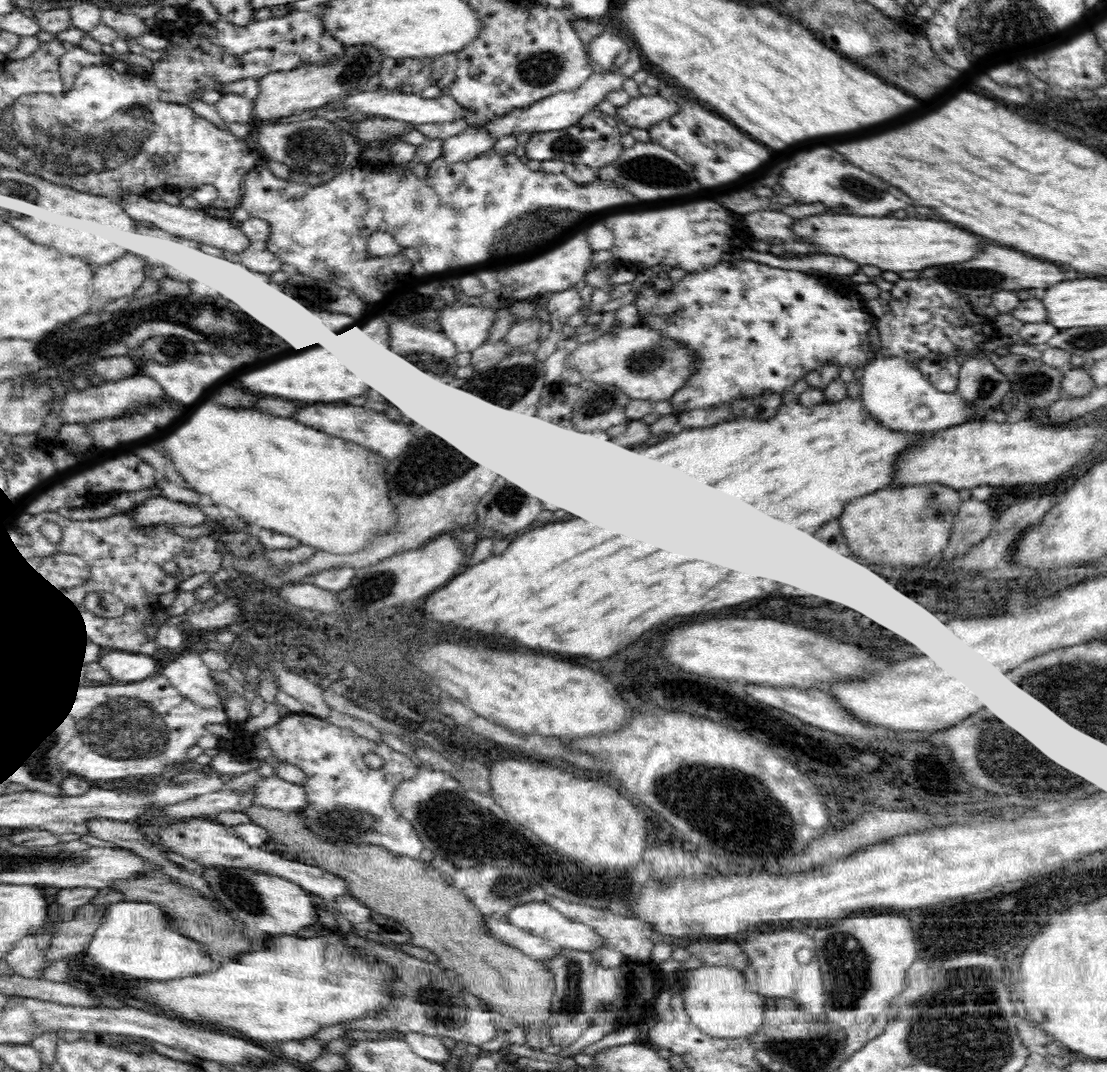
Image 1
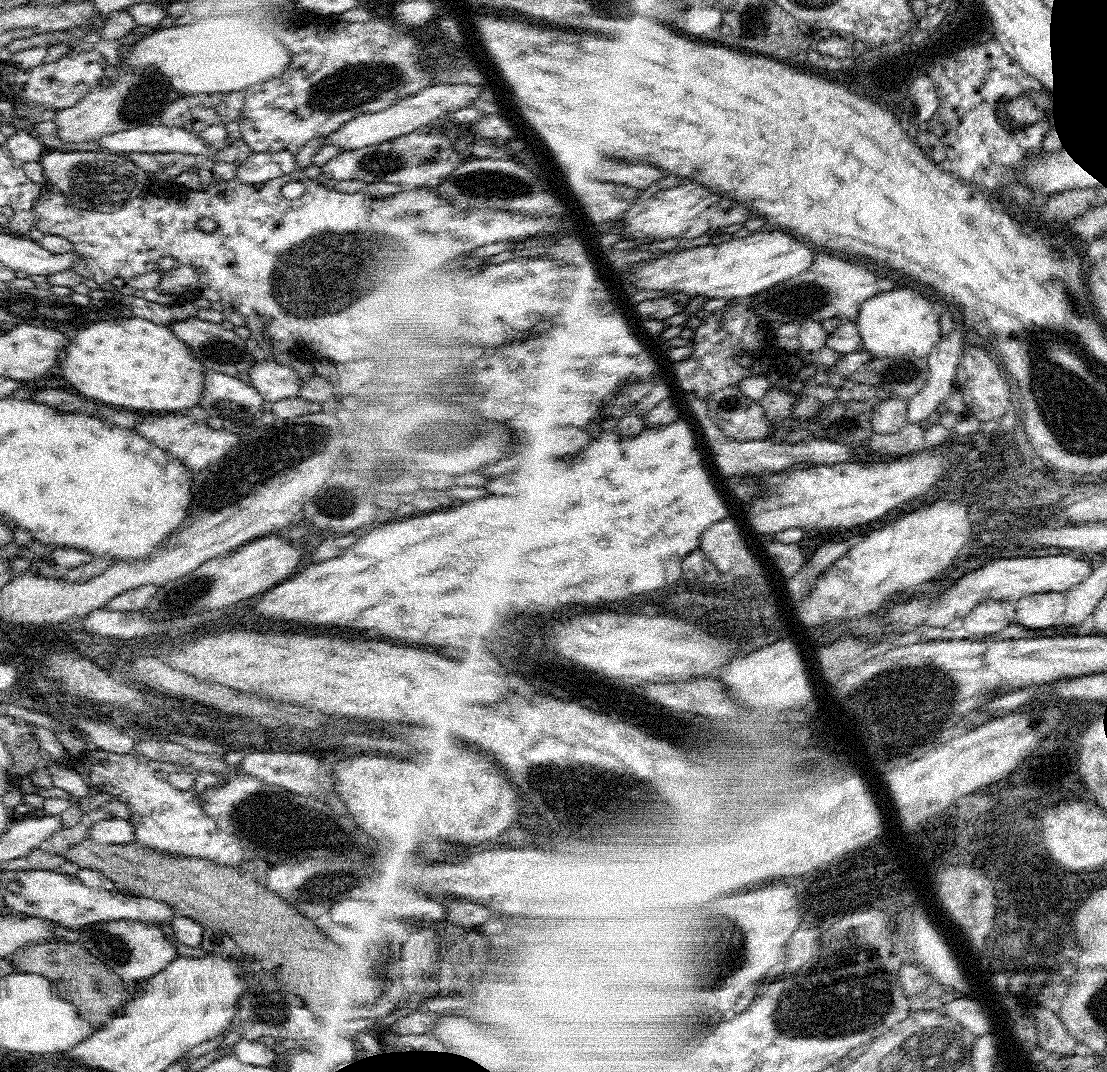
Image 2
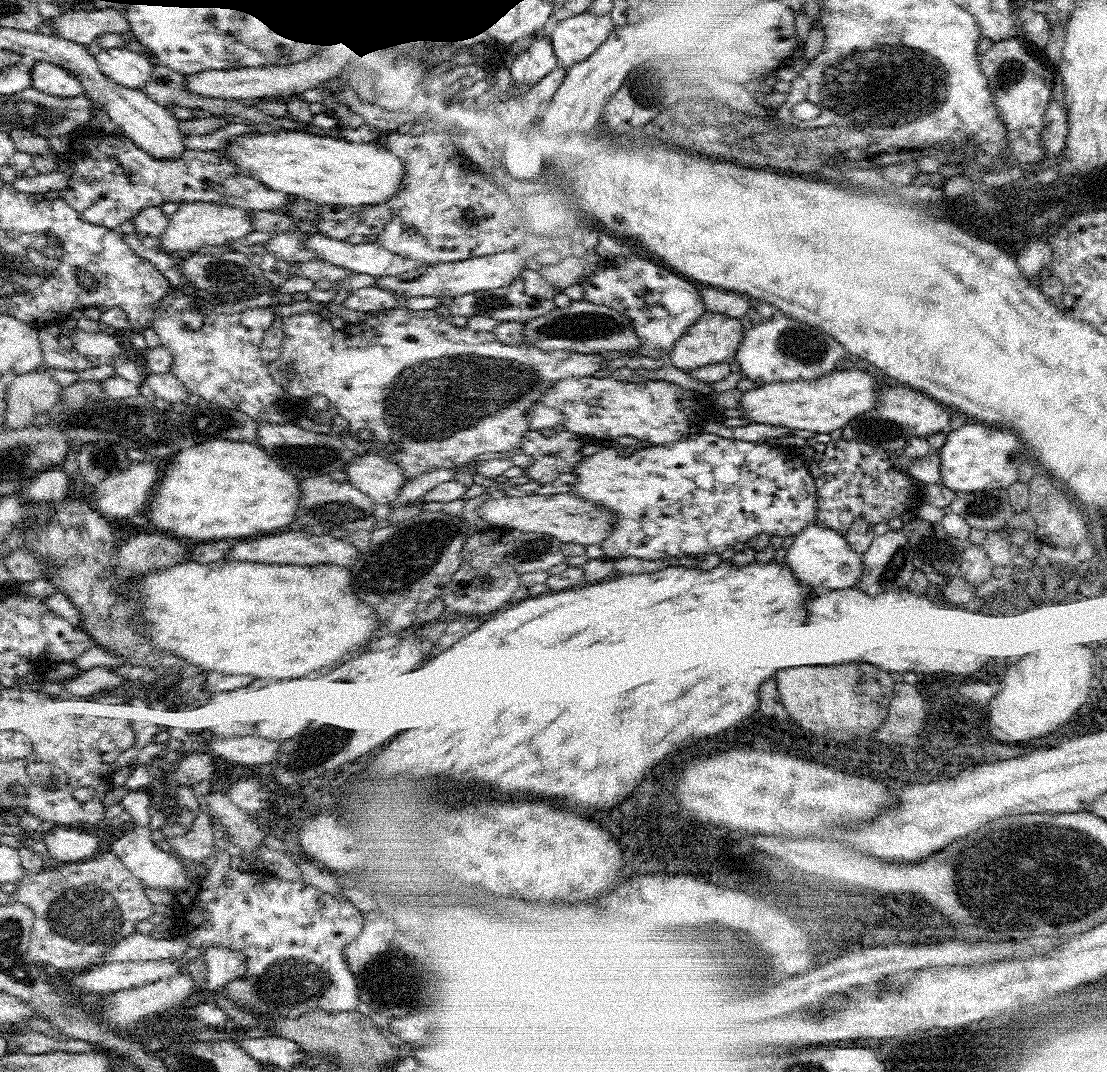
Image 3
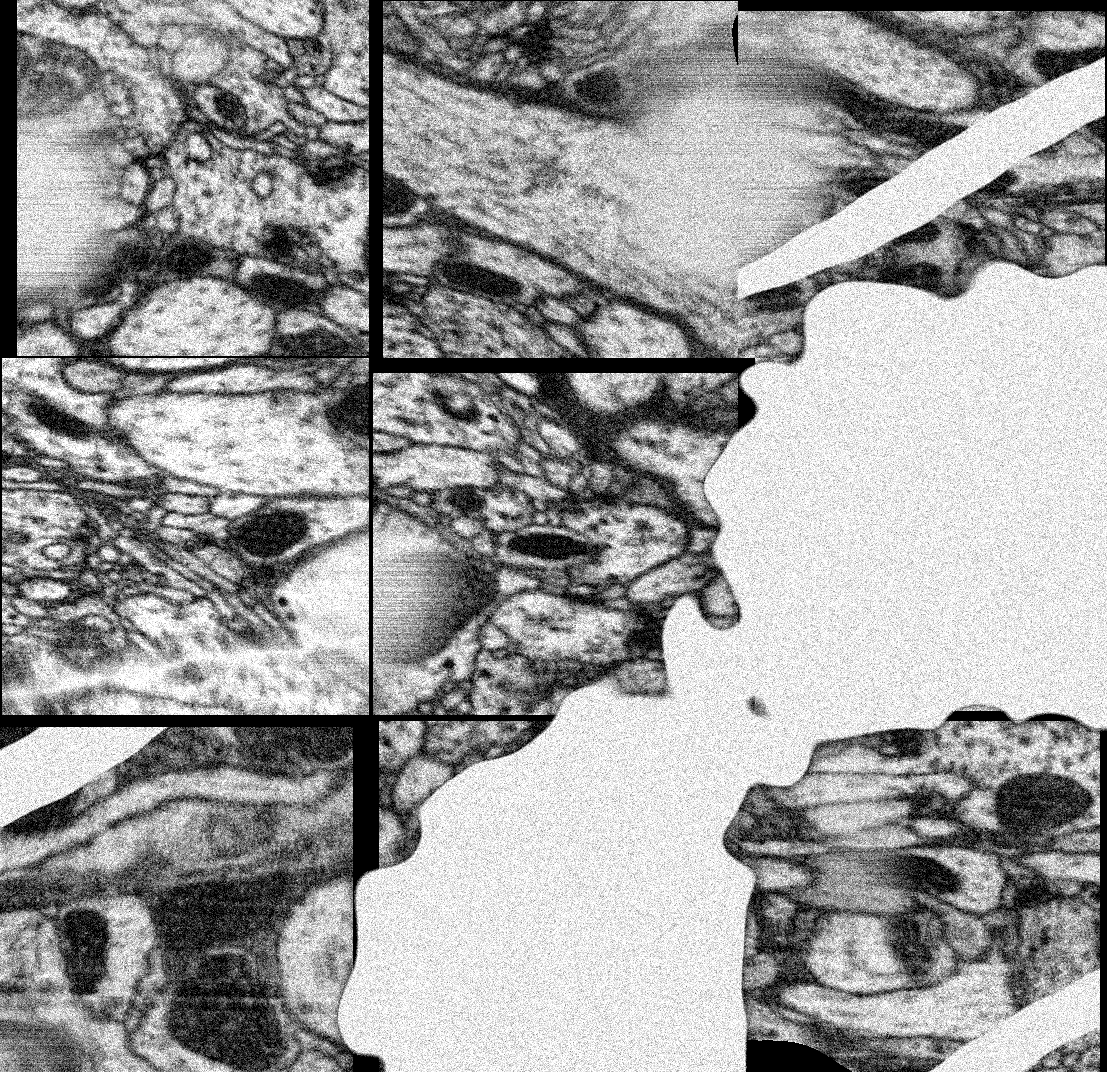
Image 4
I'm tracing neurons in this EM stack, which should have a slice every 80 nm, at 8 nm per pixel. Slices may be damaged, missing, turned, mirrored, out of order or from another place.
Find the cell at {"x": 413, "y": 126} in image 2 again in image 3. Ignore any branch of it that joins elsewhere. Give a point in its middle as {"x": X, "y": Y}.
{"x": 447, "y": 280}

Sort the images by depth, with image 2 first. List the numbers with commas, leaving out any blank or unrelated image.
2, 1, 3, 4

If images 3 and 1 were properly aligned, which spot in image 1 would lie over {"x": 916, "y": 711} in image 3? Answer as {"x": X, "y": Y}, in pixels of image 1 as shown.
{"x": 979, "y": 533}

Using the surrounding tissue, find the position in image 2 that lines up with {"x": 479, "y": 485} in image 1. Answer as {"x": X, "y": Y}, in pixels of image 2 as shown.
{"x": 299, "y": 493}

